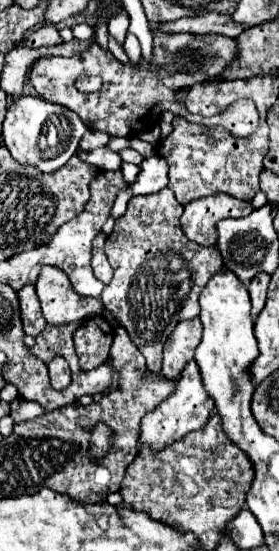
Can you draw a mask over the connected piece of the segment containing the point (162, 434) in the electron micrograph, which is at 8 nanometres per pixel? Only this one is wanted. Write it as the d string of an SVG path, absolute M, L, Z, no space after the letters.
M190 361L184 367L184 371L180 373L176 391L168 399L164 399L154 411L150 411L142 417L140 435L138 435L138 451L144 447L150 447L152 451L160 451L160 449L172 445L174 441L180 441L186 433L202 429L206 425L206 421L210 419L212 409L214 409L214 401L208 397L208 393L202 387L202 381L198 375L198 365L194 361Z

